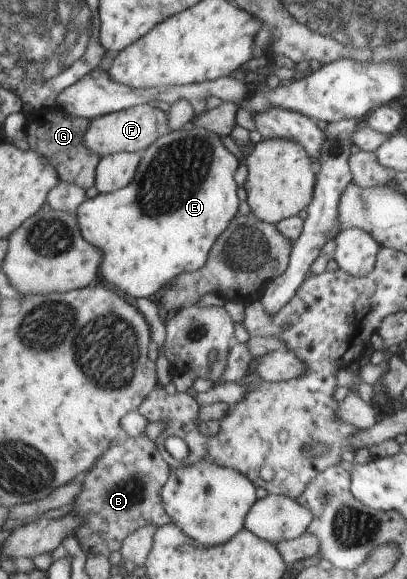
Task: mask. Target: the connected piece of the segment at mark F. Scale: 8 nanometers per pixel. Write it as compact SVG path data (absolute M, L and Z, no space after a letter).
M141 104L97 118L86 133L85 143L103 157L119 152L145 153L159 138L171 133L168 113L152 104Z

